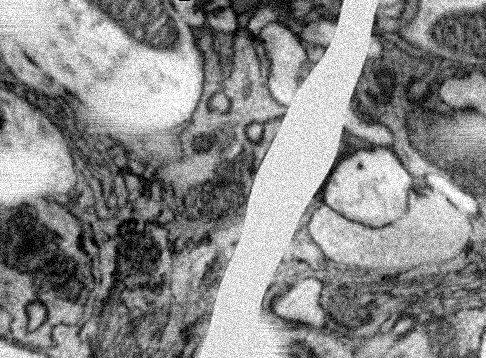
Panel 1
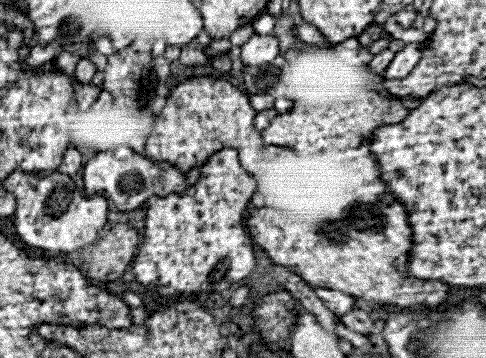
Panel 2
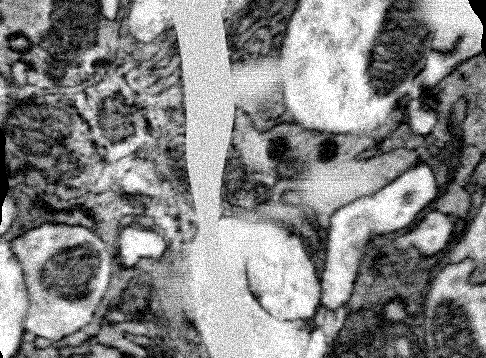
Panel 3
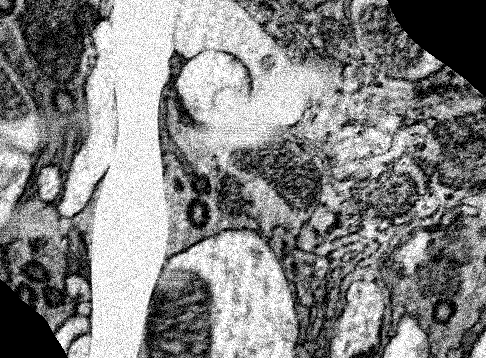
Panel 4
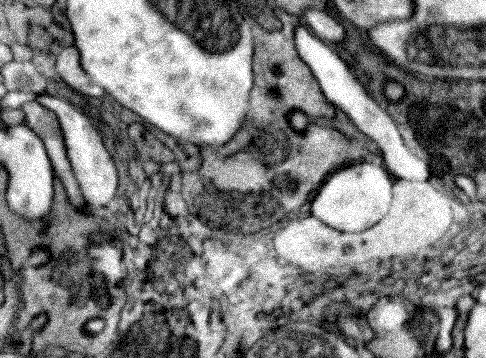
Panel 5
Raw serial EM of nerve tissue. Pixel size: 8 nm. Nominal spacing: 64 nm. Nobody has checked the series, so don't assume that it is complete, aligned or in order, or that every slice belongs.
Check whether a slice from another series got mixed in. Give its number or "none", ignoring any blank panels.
2

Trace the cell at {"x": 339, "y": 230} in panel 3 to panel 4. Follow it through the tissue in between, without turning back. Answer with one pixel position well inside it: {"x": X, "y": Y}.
{"x": 96, "y": 156}

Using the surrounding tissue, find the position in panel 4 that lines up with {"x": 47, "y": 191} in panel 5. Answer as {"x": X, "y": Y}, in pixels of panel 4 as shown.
{"x": 399, "y": 337}

